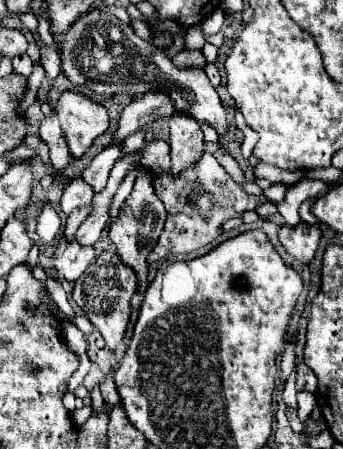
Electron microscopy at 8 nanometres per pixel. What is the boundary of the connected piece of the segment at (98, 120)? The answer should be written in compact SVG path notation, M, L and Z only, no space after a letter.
M64 91L54 109L60 117L70 153L76 159L82 157L92 141L108 129L108 113L104 105L88 99L82 93Z

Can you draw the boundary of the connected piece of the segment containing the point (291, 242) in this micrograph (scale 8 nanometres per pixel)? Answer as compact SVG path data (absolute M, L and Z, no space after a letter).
M298 223L296 227L282 225L280 227L280 243L282 247L300 263L310 263L316 255L318 241L322 237L322 231L318 227L310 227L306 223Z

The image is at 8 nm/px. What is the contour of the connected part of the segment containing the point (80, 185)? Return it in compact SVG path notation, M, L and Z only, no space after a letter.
M74 177L62 191L60 197L60 211L62 213L72 213L74 209L82 207L82 205L90 205L94 197L92 187L82 179L82 177Z

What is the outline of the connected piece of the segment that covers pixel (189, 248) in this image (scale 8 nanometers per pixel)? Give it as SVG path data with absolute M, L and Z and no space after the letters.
M204 153L202 159L198 159L198 163L194 167L180 171L178 177L174 177L172 171L162 171L162 173L152 173L150 181L152 181L156 195L158 195L158 189L162 189L160 201L164 203L166 213L168 213L164 231L162 231L154 251L150 253L150 261L158 261L164 255L192 253L192 251L200 249L202 245L220 237L220 233L222 233L220 225L226 219L240 217L244 211L256 209L258 205L268 201L264 195L260 195L260 197L248 195L240 185L236 185L230 179L230 175L218 163L214 163L214 157L210 153Z

